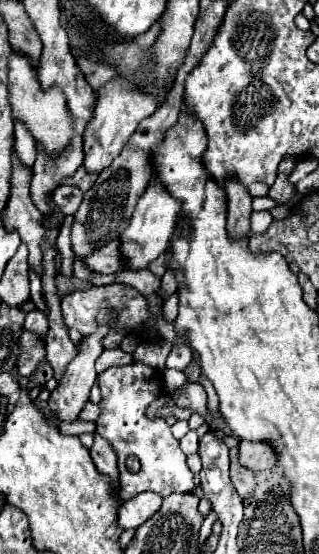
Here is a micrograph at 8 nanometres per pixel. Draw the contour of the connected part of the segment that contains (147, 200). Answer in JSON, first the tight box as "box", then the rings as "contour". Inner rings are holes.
{"box":[122,178,182,270],"contour":[[[156,178],[142,198],[136,204],[136,210],[132,214],[130,226],[122,234],[122,256],[126,258],[126,268],[130,270],[140,270],[146,268],[154,258],[158,258],[162,252],[170,248],[170,240],[174,236],[174,228],[178,224],[178,214],[180,214],[182,202],[174,200],[172,194],[162,186],[162,182]]]}

